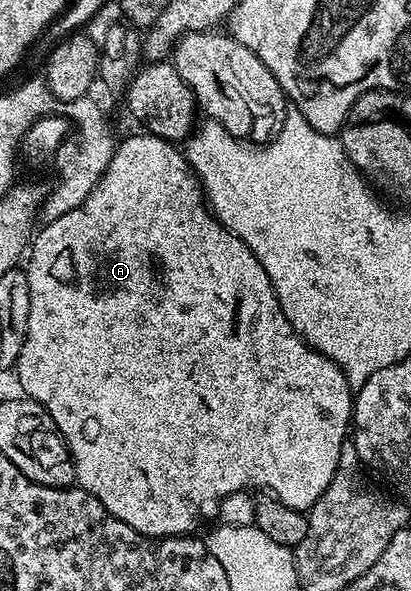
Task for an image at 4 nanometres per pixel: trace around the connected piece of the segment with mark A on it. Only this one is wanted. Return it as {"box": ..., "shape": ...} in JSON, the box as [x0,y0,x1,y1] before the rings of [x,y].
{"box":[16,132,354,538],"shape":[[[149,132],[141,133],[134,134],[131,138],[124,139],[123,142],[121,139],[115,145],[114,155],[108,164],[108,168],[102,173],[101,180],[94,185],[90,195],[82,201],[81,206],[72,208],[72,212],[68,212],[56,220],[46,222],[43,225],[43,230],[41,227],[33,236],[32,245],[28,250],[28,261],[24,266],[28,276],[28,292],[30,293],[28,336],[24,340],[24,348],[20,348],[20,356],[18,357],[16,367],[18,382],[22,385],[21,393],[25,397],[32,399],[32,401],[41,404],[48,412],[48,416],[52,416],[52,420],[56,424],[56,428],[62,433],[62,438],[66,442],[68,449],[70,449],[70,456],[74,460],[74,477],[77,485],[92,496],[96,496],[96,500],[100,500],[100,504],[104,504],[104,508],[109,514],[116,516],[121,522],[131,526],[138,534],[143,534],[149,538],[176,538],[193,535],[197,531],[194,529],[205,518],[217,519],[218,509],[226,496],[232,496],[232,492],[240,492],[241,490],[269,492],[288,508],[303,512],[309,511],[310,507],[316,504],[316,500],[320,500],[324,488],[328,488],[328,484],[332,484],[332,476],[340,464],[342,445],[348,441],[348,431],[352,426],[352,415],[354,412],[354,394],[351,391],[348,380],[344,376],[342,369],[331,358],[316,352],[294,331],[292,324],[286,319],[284,312],[280,308],[280,300],[276,296],[274,285],[268,276],[268,272],[264,272],[264,268],[260,264],[260,260],[256,260],[252,248],[248,248],[248,244],[244,244],[244,240],[236,237],[232,231],[226,229],[214,217],[204,197],[204,191],[201,182],[198,181],[198,175],[191,170],[185,153],[175,143],[167,142],[165,138],[158,138]]]}

